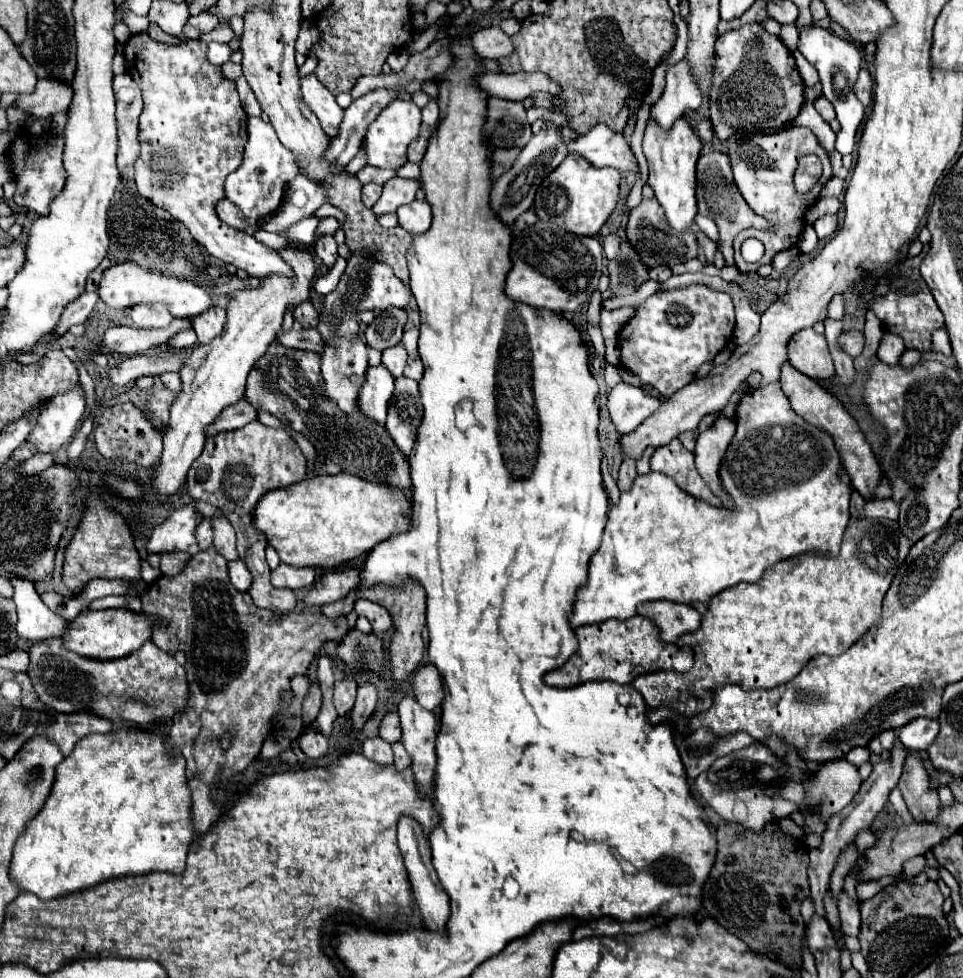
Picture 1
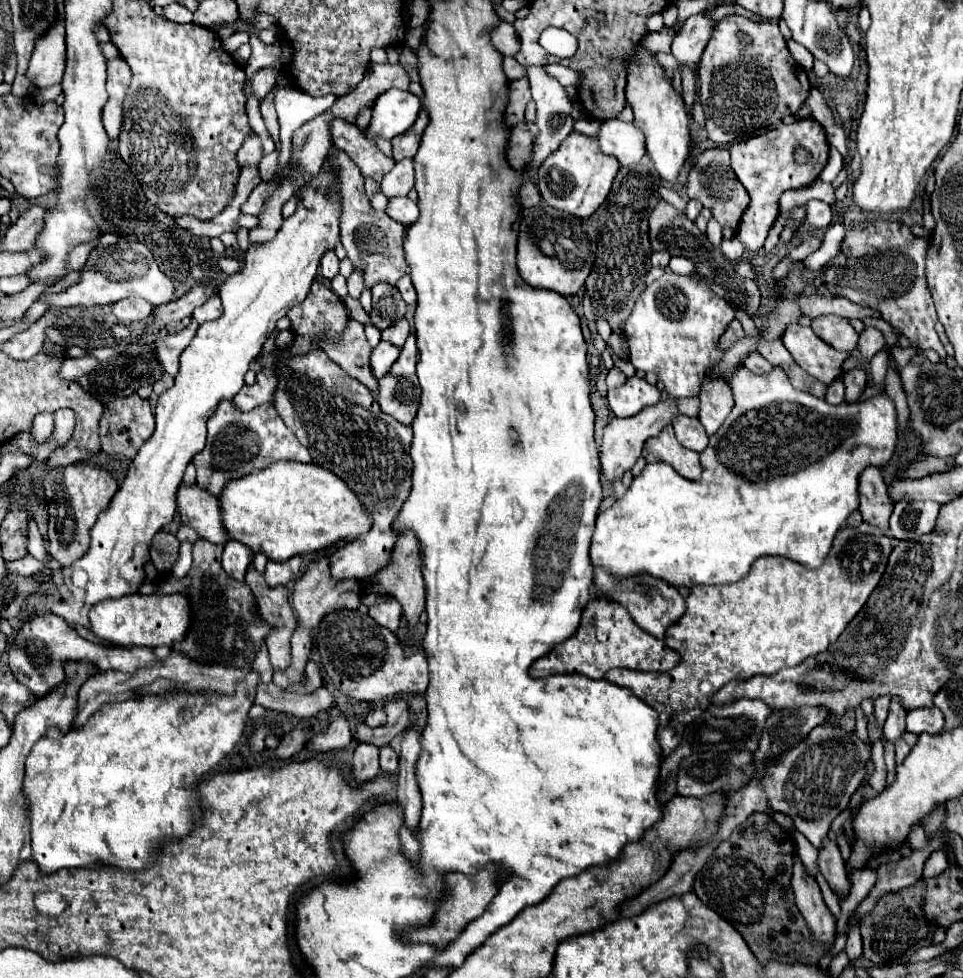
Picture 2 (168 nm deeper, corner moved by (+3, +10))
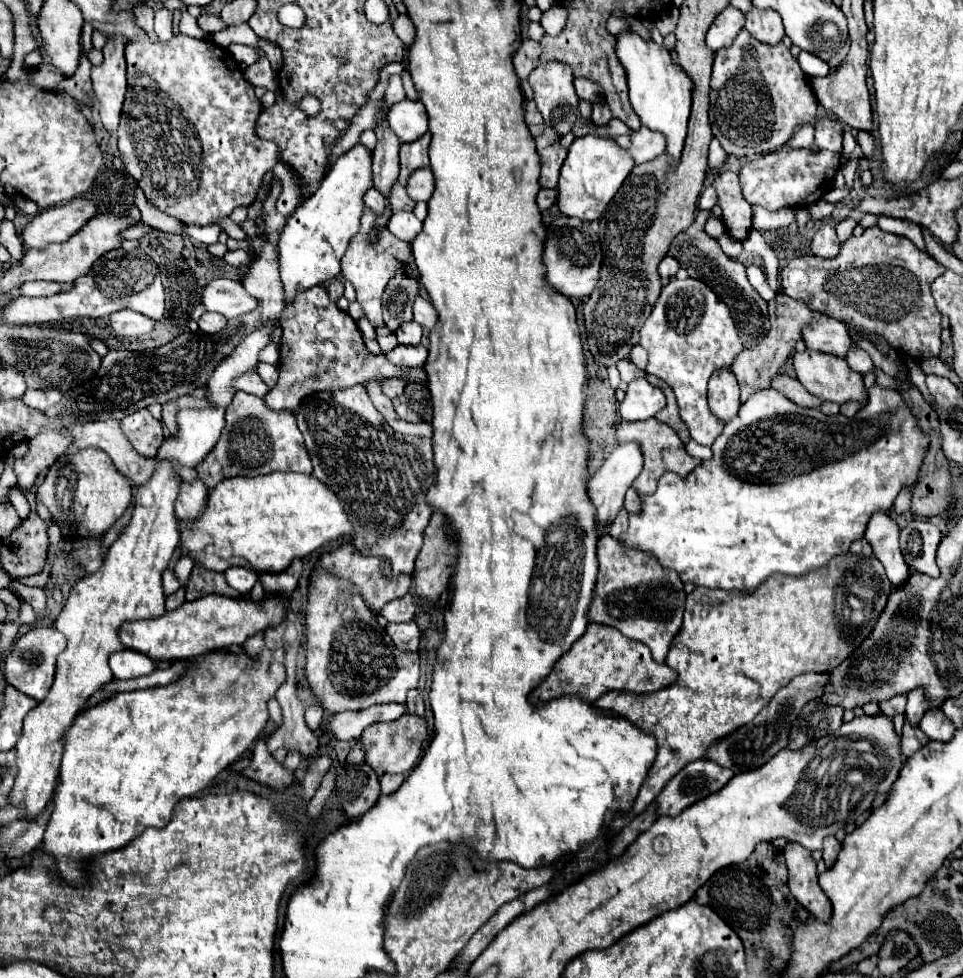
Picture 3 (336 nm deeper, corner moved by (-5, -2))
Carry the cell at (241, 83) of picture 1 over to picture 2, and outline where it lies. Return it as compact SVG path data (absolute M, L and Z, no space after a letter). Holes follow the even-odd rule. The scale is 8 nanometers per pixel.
M267 66L267 68L261 68L259 72L255 72L251 86L253 86L259 100L263 100L273 90L275 78L277 78L277 68L275 66Z

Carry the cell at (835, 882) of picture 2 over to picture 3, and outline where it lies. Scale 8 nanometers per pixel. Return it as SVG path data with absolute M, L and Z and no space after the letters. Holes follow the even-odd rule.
M835 836L831 838L825 838L825 844L823 844L823 860L825 860L825 866L831 868L839 856L839 850L841 850L841 844L835 840Z

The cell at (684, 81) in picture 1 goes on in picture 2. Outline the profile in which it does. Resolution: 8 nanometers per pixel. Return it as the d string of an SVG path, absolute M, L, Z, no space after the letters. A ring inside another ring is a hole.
M705 12L695 14L695 22L685 22L685 26L677 32L671 44L671 54L677 58L681 66L691 66L693 70L699 64L699 58L711 38L715 22L705 16Z

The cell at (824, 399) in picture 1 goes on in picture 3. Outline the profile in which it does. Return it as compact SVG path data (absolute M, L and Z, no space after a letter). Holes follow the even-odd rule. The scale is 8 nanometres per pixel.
M875 512L867 524L865 538L871 544L873 554L883 562L891 584L897 586L899 582L905 582L909 576L909 566L899 548L899 526L895 518L887 512Z

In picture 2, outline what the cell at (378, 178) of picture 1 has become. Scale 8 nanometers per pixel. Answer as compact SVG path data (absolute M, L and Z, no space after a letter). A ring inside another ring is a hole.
M335 118L331 122L331 136L335 146L343 150L351 160L359 166L359 170L367 176L373 178L375 182L381 182L383 176L393 170L395 160L385 156L375 142L371 142L363 130L359 130L355 124L349 124L341 118Z

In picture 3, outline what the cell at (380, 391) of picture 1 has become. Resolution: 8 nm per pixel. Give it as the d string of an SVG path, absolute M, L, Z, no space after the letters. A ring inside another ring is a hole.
M397 346L391 352L385 354L387 360L399 368L407 368L407 366L417 366L421 368L427 360L427 348L425 346Z

